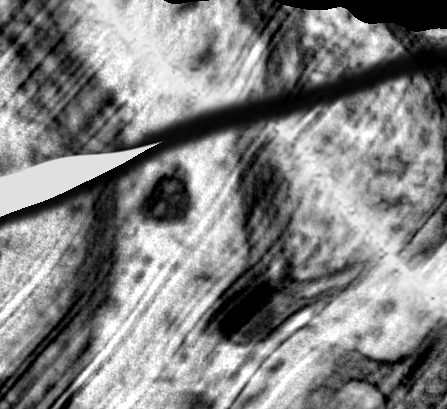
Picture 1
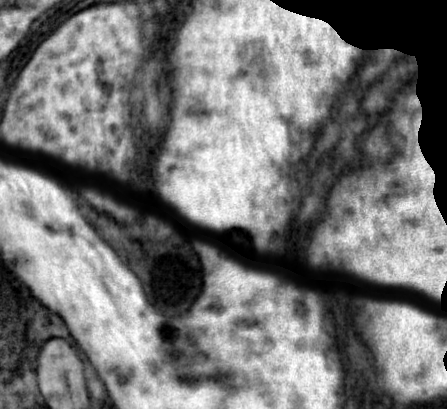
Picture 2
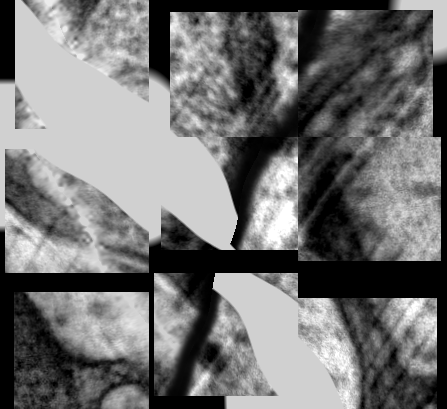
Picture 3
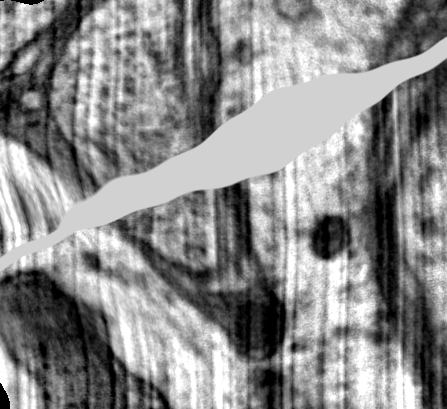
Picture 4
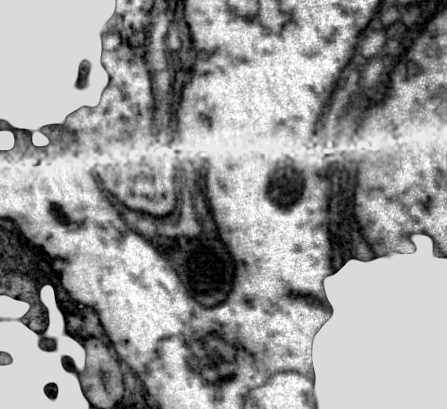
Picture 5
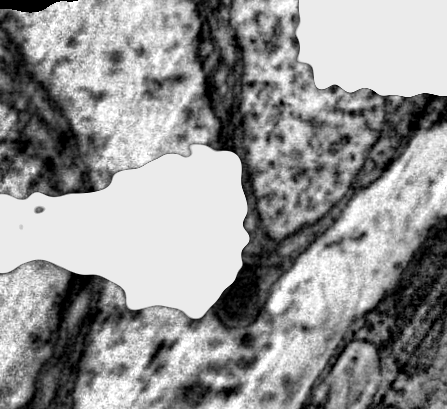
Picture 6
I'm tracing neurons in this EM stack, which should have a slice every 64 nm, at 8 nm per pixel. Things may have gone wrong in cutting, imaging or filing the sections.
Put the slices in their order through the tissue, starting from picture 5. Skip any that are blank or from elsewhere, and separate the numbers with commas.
5, 4, 2, 6, 3, 1

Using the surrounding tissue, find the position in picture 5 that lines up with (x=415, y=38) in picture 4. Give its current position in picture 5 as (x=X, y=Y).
(x=384, y=39)

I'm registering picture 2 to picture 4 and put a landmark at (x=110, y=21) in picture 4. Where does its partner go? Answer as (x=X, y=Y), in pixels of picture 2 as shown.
(x=66, y=46)

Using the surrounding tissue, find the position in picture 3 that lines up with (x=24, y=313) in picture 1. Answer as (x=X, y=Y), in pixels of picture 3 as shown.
(x=412, y=256)

